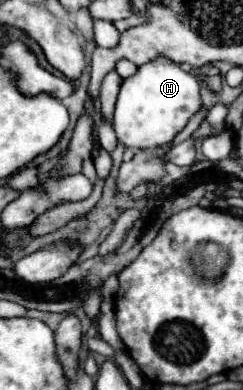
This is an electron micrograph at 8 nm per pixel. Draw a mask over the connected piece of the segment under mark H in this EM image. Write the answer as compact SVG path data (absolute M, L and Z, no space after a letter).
M156 58L138 68L138 72L122 82L116 110L114 130L118 142L126 148L158 148L168 144L200 110L200 82L184 72L168 58Z

